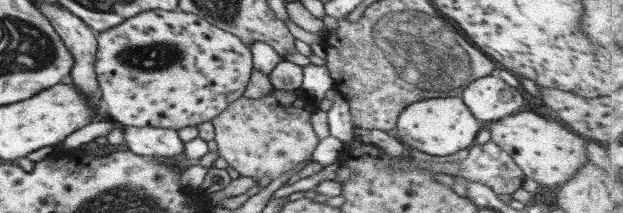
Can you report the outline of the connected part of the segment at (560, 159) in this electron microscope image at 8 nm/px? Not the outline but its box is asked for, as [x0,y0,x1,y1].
[485,111,591,187]

